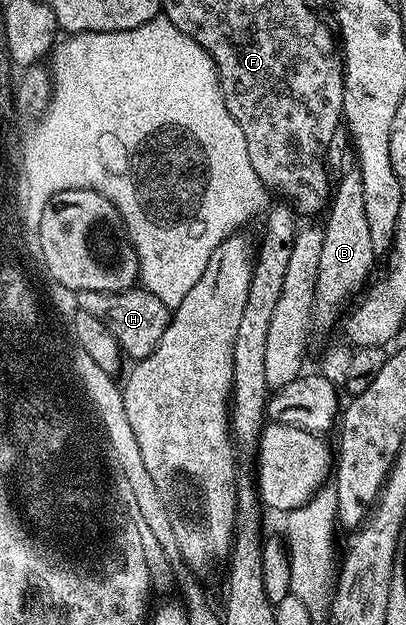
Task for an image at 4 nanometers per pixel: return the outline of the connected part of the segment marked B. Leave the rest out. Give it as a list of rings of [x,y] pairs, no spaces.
[[[359,170],[348,171],[339,173],[340,181],[337,184],[335,181],[334,195],[327,205],[326,215],[322,220],[324,237],[322,254],[319,255],[318,261],[318,286],[314,309],[314,320],[317,325],[334,323],[336,315],[338,320],[341,315],[340,303],[351,292],[359,293],[365,287],[369,279],[368,267],[378,260],[374,242],[370,242],[370,224],[366,222],[366,206],[362,203],[362,174]]]

